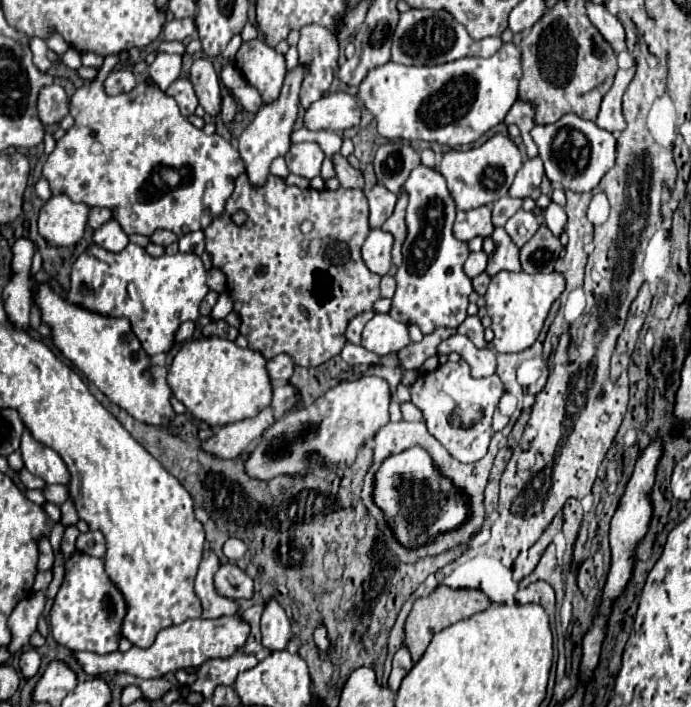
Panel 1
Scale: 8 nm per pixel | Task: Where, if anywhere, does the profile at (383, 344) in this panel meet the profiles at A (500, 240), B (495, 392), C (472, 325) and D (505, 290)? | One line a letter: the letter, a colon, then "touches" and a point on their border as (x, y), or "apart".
A: apart
B: apart
C: apart
D: apart

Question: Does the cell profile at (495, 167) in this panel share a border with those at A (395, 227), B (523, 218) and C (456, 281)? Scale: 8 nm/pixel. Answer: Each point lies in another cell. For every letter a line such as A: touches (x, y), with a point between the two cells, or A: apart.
A: apart
B: apart
C: touches (447, 188)

